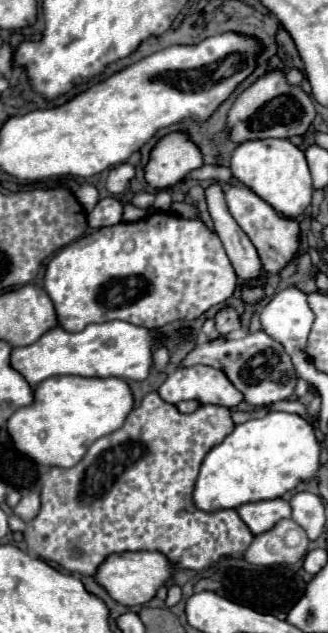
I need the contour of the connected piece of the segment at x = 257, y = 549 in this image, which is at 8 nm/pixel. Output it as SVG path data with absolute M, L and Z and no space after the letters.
M279 520L271 530L255 536L245 560L257 566L295 564L309 550L309 538L293 520Z

